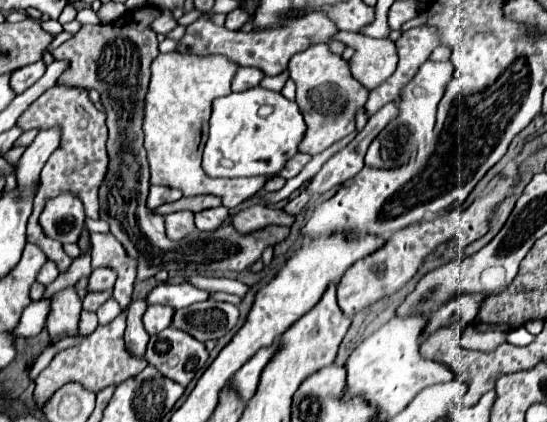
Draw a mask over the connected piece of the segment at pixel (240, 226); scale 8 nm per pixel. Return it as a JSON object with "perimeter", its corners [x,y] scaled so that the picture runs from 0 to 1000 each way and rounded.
{"perimeter":[[[463,486],[452,491],[437,505],[430,505],[422,514],[422,533],[433,552],[441,557],[455,557],[463,547],[484,543],[492,533],[536,533],[539,514],[532,505],[525,505],[521,495],[499,495],[499,491],[484,491],[484,486]]]}

